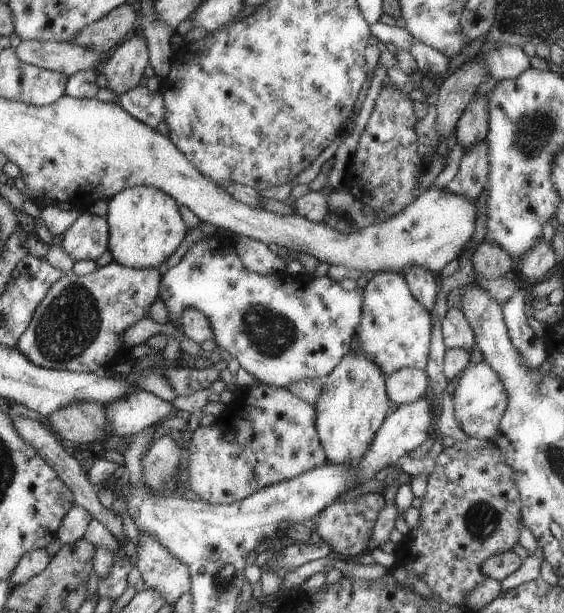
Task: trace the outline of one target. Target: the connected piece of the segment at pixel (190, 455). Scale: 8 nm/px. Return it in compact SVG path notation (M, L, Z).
M257 380L254 386L245 389L243 395L238 392L234 405L217 417L214 426L199 426L191 432L181 480L195 494L199 494L201 500L224 505L243 501L264 486L295 478L323 466L328 457L320 441L316 416L316 407L313 404L305 402L287 388L266 385Z

